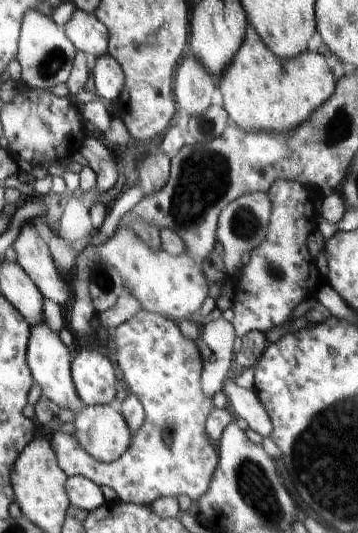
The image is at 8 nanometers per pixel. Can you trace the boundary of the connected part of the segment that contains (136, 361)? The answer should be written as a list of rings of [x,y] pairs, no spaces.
[[[141,308],[129,321],[124,324],[117,326],[115,328],[115,343],[117,343],[117,365],[119,369],[123,371],[123,379],[127,383],[129,393],[138,397],[141,405],[144,409],[144,422],[142,426],[138,429],[138,432],[134,435],[133,439],[130,441],[130,446],[128,450],[121,455],[119,459],[112,461],[111,463],[104,464],[97,461],[91,454],[88,454],[80,445],[79,442],[73,437],[72,434],[64,434],[61,432],[53,432],[50,437],[50,444],[54,449],[55,455],[57,456],[57,461],[59,467],[69,476],[85,476],[87,479],[94,481],[100,488],[107,486],[113,489],[113,491],[118,495],[121,502],[134,503],[137,505],[148,506],[152,501],[157,498],[177,498],[179,495],[187,495],[191,498],[191,501],[195,503],[209,487],[213,472],[217,467],[219,458],[217,448],[211,443],[210,439],[206,436],[205,424],[209,414],[213,411],[215,406],[213,405],[212,399],[205,396],[202,392],[200,377],[202,372],[202,355],[199,353],[199,348],[195,345],[192,339],[187,339],[179,329],[179,326],[173,320],[162,316],[161,314],[152,314],[146,312]]]

